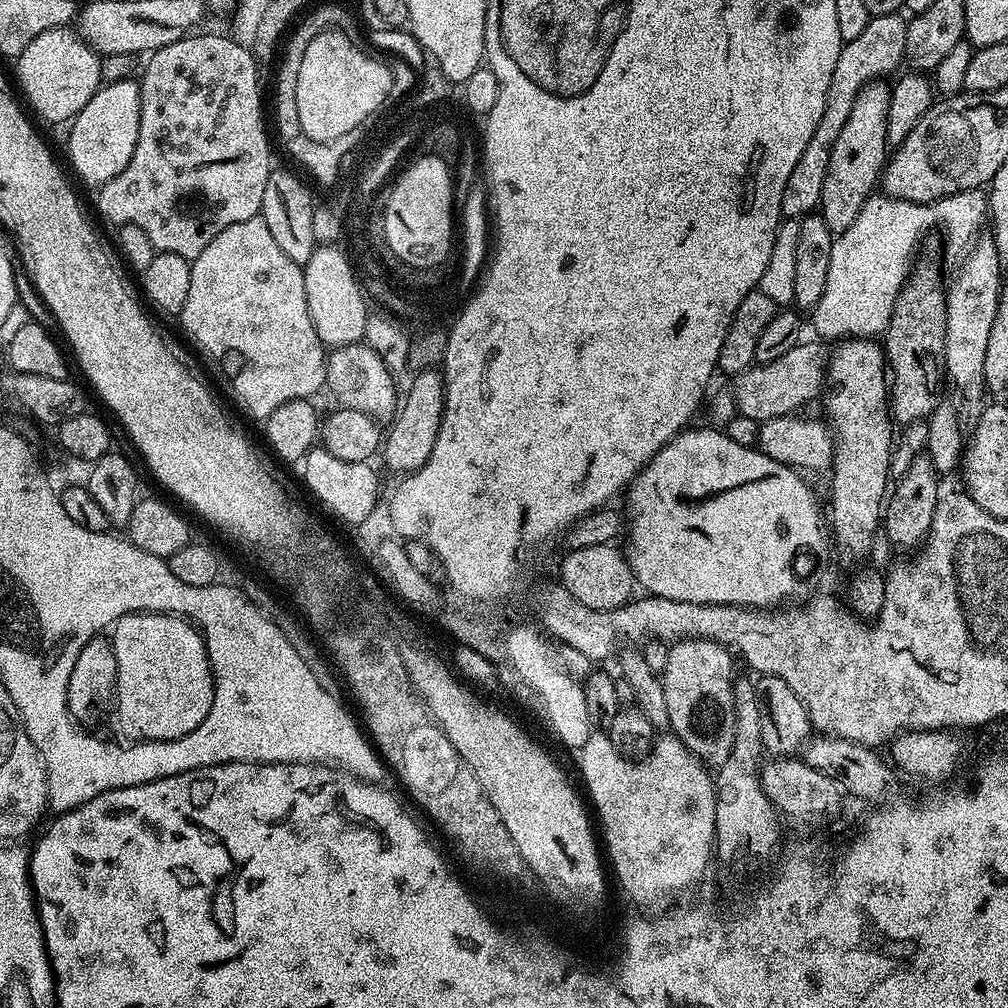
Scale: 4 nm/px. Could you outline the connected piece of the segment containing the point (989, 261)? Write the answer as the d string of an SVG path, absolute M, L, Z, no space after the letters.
M984 234L975 241L963 253L964 261L960 264L960 269L956 272L956 277L950 280L946 288L946 350L944 351L945 375L950 378L955 388L968 400L972 402L978 401L986 394L985 370L983 363L986 358L987 339L990 338L990 326L994 326L994 318L998 308L998 298L1000 297L1000 289L1002 281L1000 281L1000 271L1002 265L997 257L997 251L994 250L994 242L991 235Z

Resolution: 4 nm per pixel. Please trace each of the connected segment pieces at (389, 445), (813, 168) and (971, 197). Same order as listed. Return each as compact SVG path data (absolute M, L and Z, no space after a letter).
M420 370L411 377L402 403L394 417L392 429L387 429L382 440L384 464L392 472L411 474L417 472L430 458L444 417L444 378L439 371Z
M900 14L871 17L866 30L862 30L858 38L847 41L844 49L838 54L838 66L834 66L830 90L826 94L826 110L822 110L822 119L818 121L810 142L806 142L802 158L794 162L794 171L791 172L790 178L786 178L780 203L781 217L803 218L817 211L822 194L822 182L826 178L826 166L830 162L830 150L842 126L846 126L846 118L850 118L850 110L854 106L856 96L865 86L881 78L888 78L884 76L891 77L897 71L895 68L905 63L904 47L908 26L905 17L902 17Z
M980 190L959 192L953 196L945 196L942 200L934 200L930 204L893 200L892 197L883 194L869 196L858 218L854 218L850 225L850 230L839 233L832 241L830 270L826 273L826 290L822 290L822 298L810 312L813 330L828 340L833 339L832 341L837 338L876 338L887 332L892 307L914 263L916 247L919 246L924 231L935 224L941 224L949 246L960 254L973 243L977 235L976 230L983 218L985 221L986 196Z

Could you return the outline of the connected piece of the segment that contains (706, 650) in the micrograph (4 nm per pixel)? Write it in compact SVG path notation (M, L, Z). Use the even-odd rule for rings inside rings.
M694 639L675 641L667 654L662 679L671 731L705 766L724 764L734 746L733 653L712 640Z

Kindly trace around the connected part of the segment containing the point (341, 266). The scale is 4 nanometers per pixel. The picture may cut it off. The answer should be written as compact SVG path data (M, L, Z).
M318 246L310 254L308 263L303 265L306 306L310 310L312 325L321 344L329 349L359 344L365 339L370 315L369 301L362 291L361 281L356 281L356 276L352 273L351 263L353 261L343 247Z

